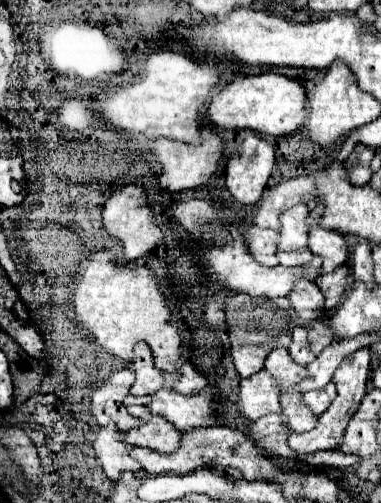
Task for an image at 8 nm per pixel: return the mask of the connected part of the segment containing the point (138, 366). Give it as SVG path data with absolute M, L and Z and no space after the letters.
M139 342L137 348L135 348L135 356L137 358L133 360L133 366L135 366L137 380L131 388L131 394L133 396L155 394L157 390L163 388L163 372L155 368L151 348L145 342Z

